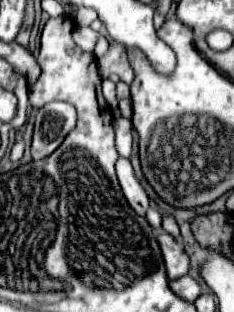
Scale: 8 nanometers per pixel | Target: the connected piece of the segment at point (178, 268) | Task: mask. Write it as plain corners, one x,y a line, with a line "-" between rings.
160,233
158,235
158,245
164,257
164,265
166,265
166,275
170,281
182,277
188,273
188,255
184,253
182,243
178,243
174,237
170,237
168,233

